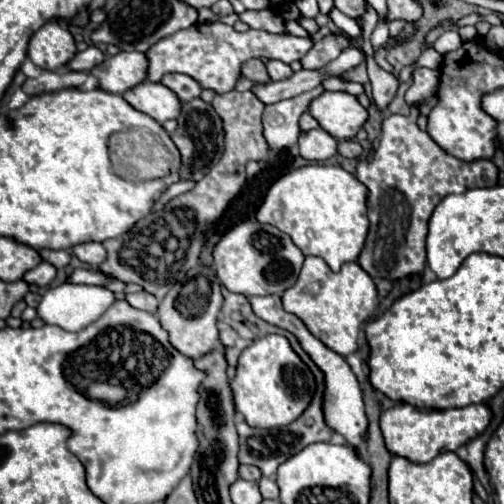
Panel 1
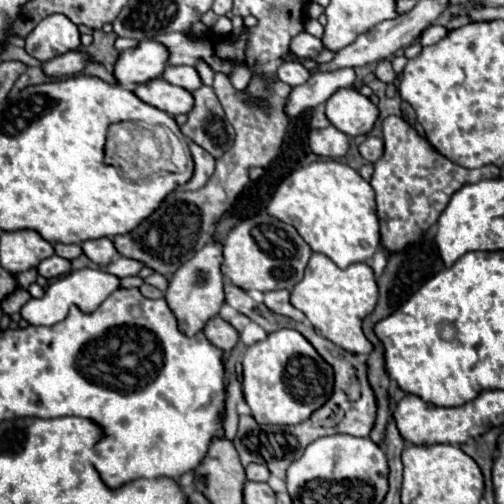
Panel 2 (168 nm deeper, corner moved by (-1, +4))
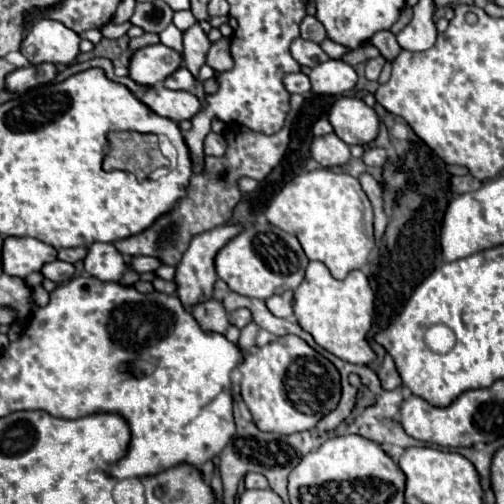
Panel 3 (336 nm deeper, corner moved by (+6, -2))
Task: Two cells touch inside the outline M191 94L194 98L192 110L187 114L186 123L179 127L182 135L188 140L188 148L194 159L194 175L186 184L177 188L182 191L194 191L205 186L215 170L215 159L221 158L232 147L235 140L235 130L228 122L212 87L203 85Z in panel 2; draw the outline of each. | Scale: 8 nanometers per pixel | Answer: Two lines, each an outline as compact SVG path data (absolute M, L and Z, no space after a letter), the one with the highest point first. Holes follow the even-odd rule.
M200 86L191 94L194 104L186 123L179 126L182 135L198 144L213 159L219 159L234 144L235 130L211 86Z
M188 141L188 148L190 148L191 157L194 159L194 175L177 190L194 191L202 188L208 182L208 179L212 177L215 170L215 159L208 155L208 152L191 141Z

